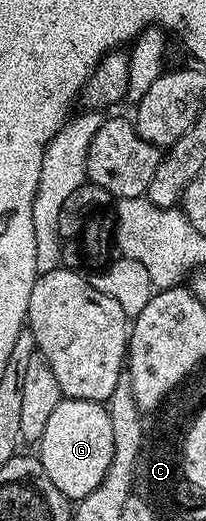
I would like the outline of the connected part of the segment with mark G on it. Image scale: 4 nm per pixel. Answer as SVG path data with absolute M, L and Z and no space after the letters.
M65 397L55 407L39 442L43 471L70 502L81 501L107 475L115 451L115 434L111 431L111 415L100 401L84 401Z

